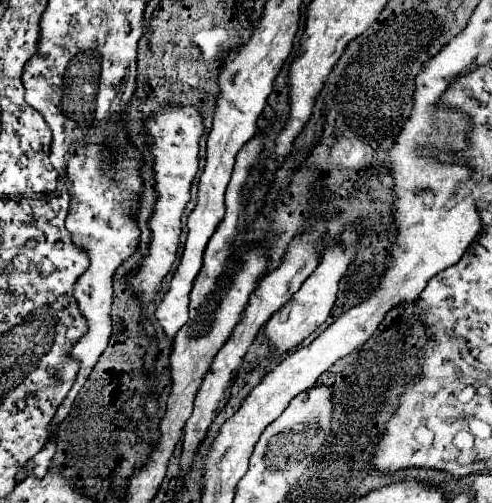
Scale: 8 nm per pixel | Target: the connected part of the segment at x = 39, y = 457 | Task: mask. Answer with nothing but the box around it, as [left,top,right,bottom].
[33,439,55,477]

